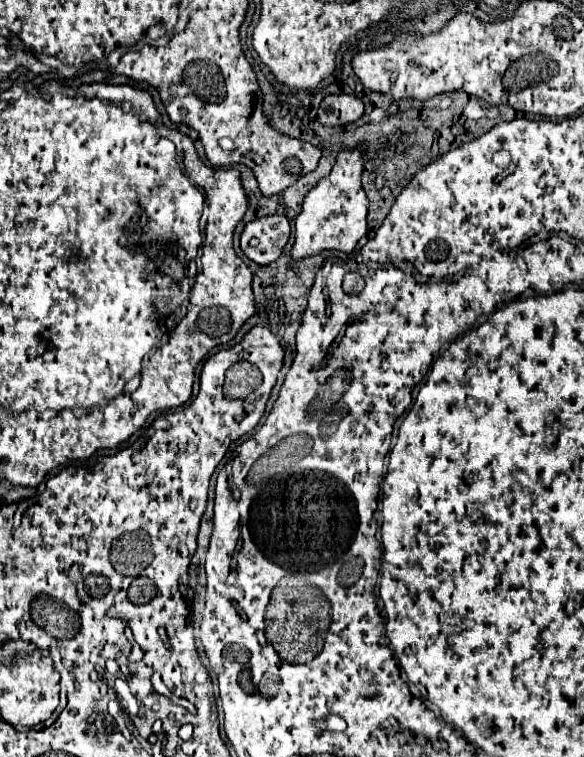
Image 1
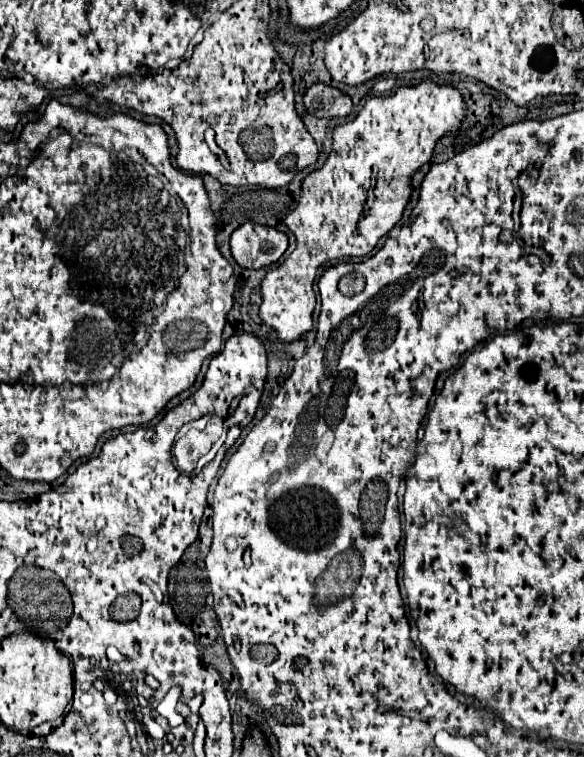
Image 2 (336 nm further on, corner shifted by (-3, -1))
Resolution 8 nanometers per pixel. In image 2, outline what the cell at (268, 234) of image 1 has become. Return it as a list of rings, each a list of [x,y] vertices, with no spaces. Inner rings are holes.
[[[244,223],[232,233],[230,249],[240,267],[262,269],[276,263],[288,247],[286,233],[258,223]]]

